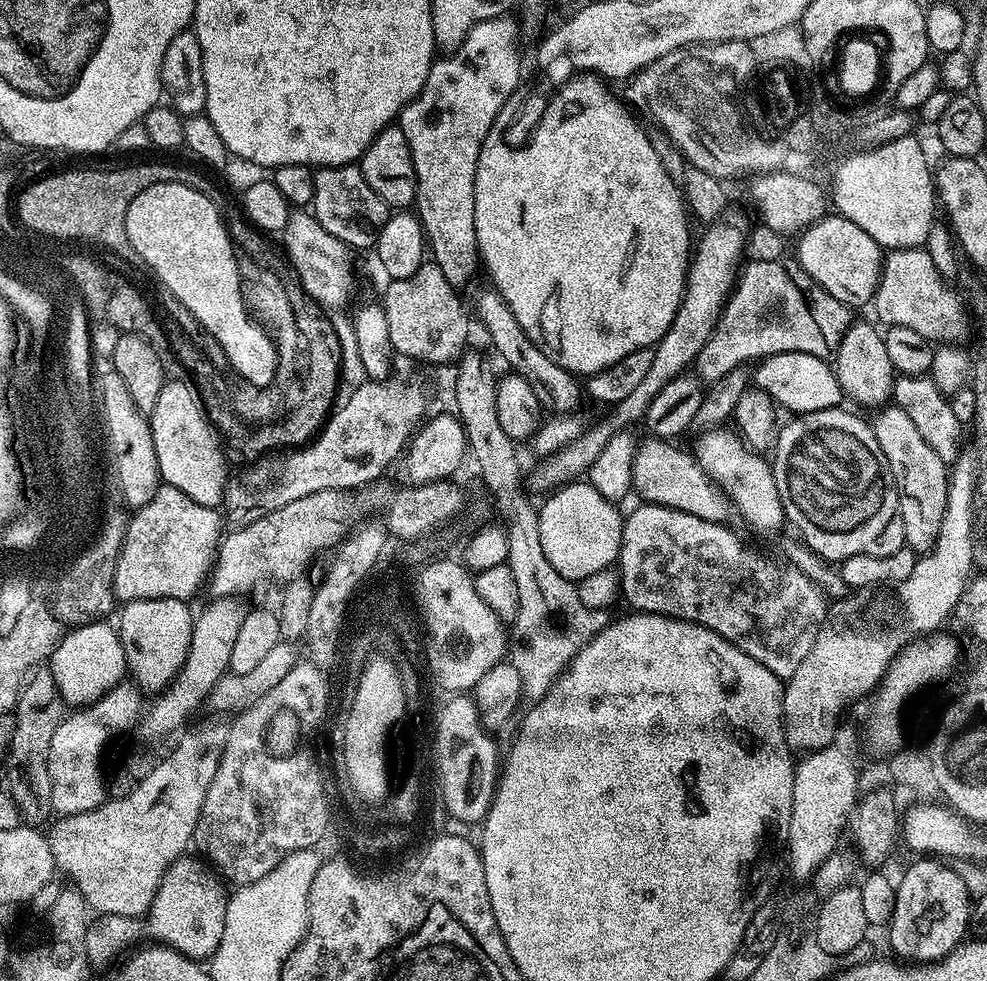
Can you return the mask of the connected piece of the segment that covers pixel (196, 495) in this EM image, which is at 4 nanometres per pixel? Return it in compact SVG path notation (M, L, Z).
M165 379L162 390L158 390L158 402L154 402L154 410L150 414L152 437L154 438L154 454L158 458L161 481L186 494L194 502L207 508L216 508L224 499L224 488L229 473L224 472L224 454L220 433L216 431L207 418L207 410L201 400L201 393L184 380Z

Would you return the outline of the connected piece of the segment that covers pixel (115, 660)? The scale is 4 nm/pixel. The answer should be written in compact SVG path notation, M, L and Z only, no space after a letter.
M99 618L75 625L59 637L52 651L50 667L65 705L92 704L125 679L128 660L124 657L119 631L104 622Z

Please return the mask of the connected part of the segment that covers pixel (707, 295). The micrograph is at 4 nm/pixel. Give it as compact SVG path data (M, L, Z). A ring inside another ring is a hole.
M721 218L715 224L707 225L703 229L704 237L700 245L695 245L694 257L688 267L688 279L684 285L684 302L680 305L678 314L666 330L666 334L660 339L659 344L652 348L654 363L642 378L641 384L636 387L622 402L618 402L611 409L609 416L604 417L598 424L585 429L582 435L574 438L570 446L558 450L553 456L543 461L544 476L548 480L560 480L556 482L572 482L583 477L590 466L594 466L598 454L606 447L606 442L614 438L614 434L631 429L631 424L636 424L648 415L650 402L658 398L658 390L666 386L674 378L683 375L696 363L696 355L706 346L710 334L716 329L716 323L720 317L720 311L728 303L728 297L732 295L732 289L738 279L738 273L742 267L742 255L746 248L746 234L741 230L736 220Z

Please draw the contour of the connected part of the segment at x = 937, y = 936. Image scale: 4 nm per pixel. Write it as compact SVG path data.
M936 858L913 860L916 861L896 884L894 914L886 925L888 944L901 961L935 962L949 956L956 945L965 939L969 931L970 899L963 878L955 867Z

